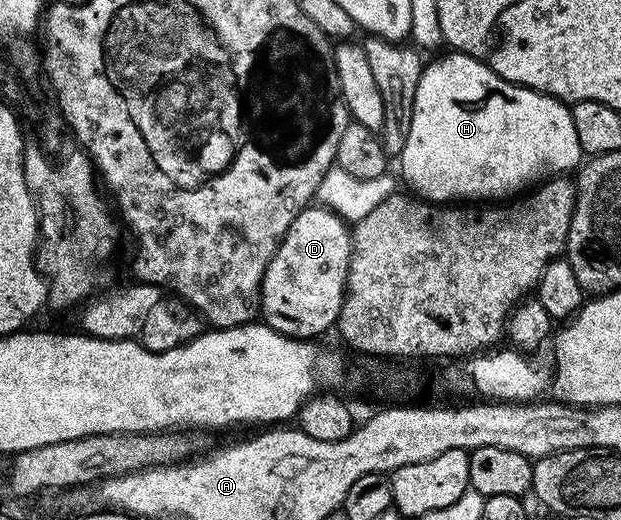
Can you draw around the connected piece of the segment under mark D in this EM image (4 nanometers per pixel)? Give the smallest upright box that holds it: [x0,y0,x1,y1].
[260,205,352,340]

